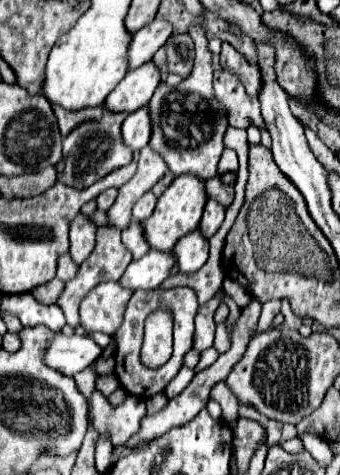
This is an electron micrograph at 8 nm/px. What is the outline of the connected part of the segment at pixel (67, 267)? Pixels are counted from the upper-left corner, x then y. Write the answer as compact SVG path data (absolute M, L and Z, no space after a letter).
M61 256L59 258L59 268L57 268L57 278L61 278L63 282L69 282L77 276L79 266L73 264L73 260L69 256Z

